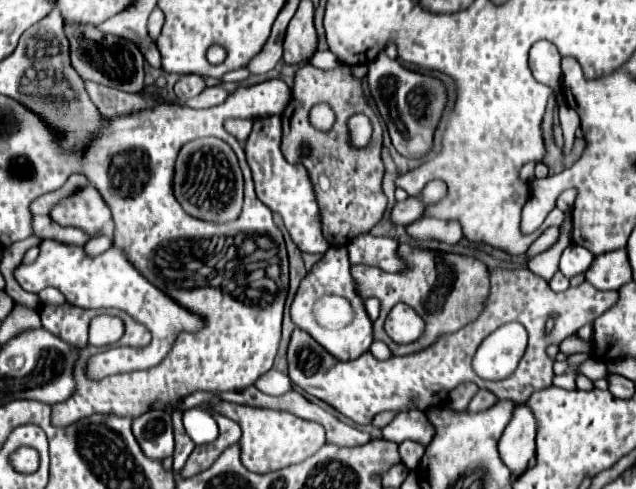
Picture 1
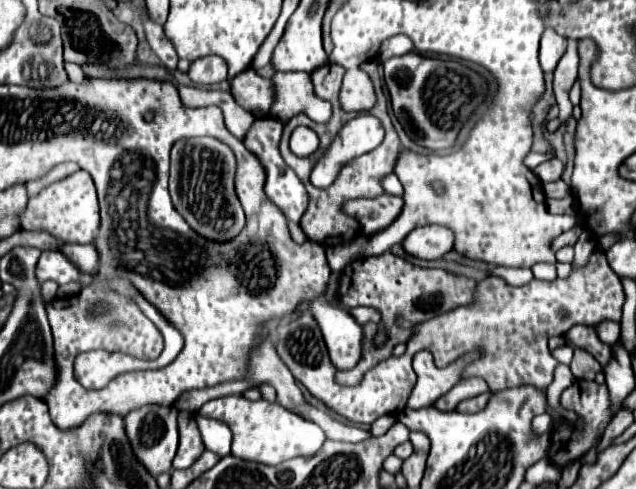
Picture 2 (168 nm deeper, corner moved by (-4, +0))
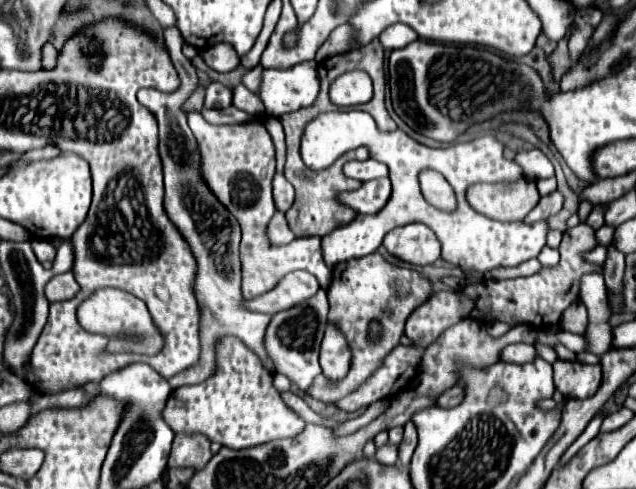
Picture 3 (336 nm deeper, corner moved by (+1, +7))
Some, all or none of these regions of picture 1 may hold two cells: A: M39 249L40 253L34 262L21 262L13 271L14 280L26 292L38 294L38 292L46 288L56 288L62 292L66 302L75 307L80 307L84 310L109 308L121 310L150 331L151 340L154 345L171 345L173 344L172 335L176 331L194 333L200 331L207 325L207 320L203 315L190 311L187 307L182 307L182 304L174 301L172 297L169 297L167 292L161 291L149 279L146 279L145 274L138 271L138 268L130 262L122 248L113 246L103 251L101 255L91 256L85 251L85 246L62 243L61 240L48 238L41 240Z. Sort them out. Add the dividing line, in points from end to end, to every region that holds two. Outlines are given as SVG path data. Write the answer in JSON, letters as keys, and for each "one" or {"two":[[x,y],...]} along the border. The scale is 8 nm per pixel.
{"A":"one"}

